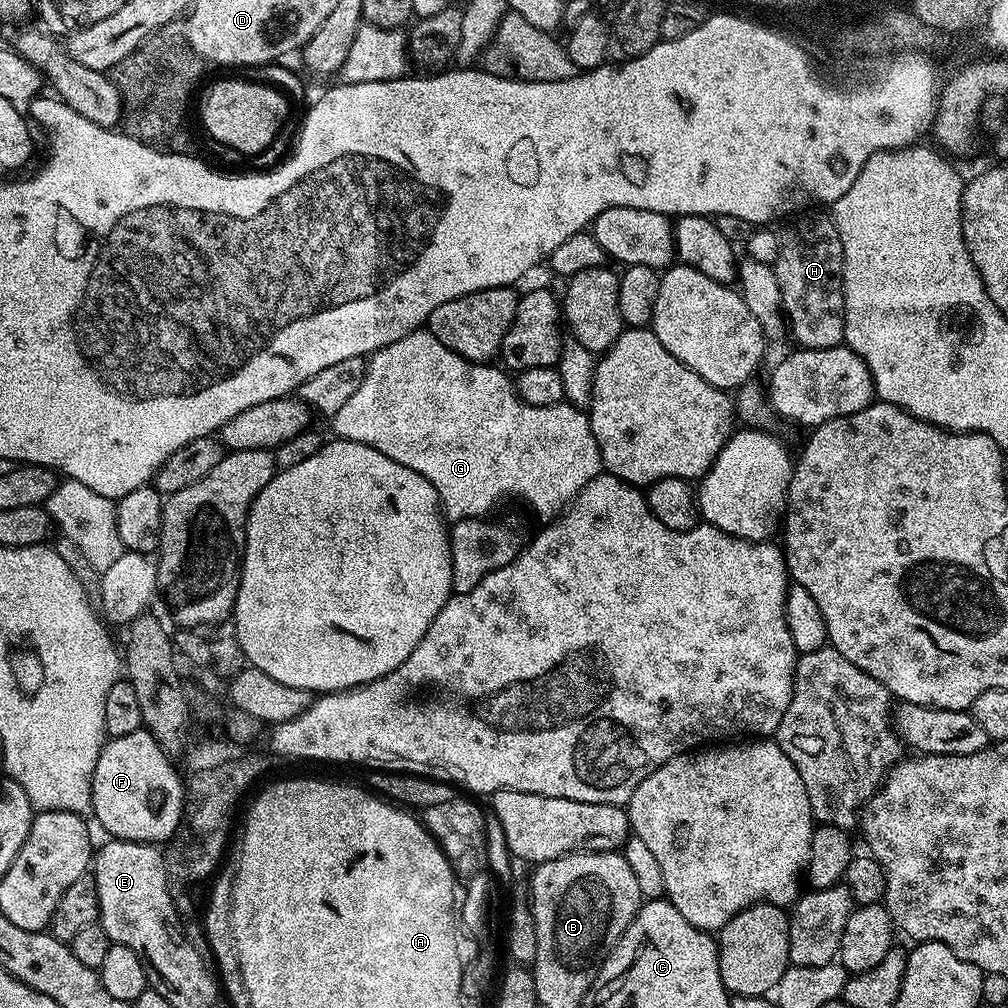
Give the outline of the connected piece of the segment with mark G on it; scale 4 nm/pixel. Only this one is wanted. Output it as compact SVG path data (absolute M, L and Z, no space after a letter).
M427 330L406 334L406 338L398 338L398 342L390 342L390 346L367 357L362 386L358 386L358 391L347 400L346 406L342 406L342 410L338 410L335 416L331 417L330 424L336 431L333 433L341 440L362 442L362 446L370 446L378 450L378 454L386 454L386 458L394 458L394 462L400 463L401 466L410 466L414 474L422 474L422 478L426 478L426 482L430 482L430 486L438 490L441 509L449 521L478 520L487 517L488 511L495 504L502 503L507 496L525 500L538 515L548 516L544 518L559 517L576 499L578 493L602 472L598 442L588 421L588 413L567 402L554 406L530 406L516 391L513 377L503 367L495 368L496 366L492 362L475 364L472 360L454 354L446 346L442 346L442 342L438 342L438 338L434 338L434 334Z

